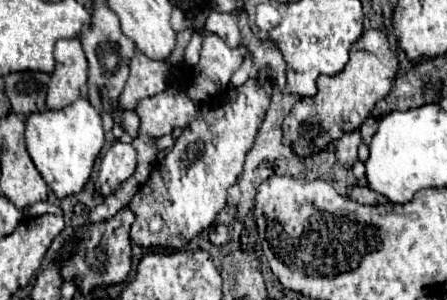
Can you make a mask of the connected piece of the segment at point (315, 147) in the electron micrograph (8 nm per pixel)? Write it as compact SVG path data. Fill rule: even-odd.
M369 29L351 47L351 57L345 69L333 77L321 75L317 79L317 95L299 99L282 124L283 141L293 147L299 157L309 157L325 149L341 133L357 131L371 115L375 103L389 95L399 71L399 59L391 51L389 41L381 29ZM304 103L309 103L305 105Z

